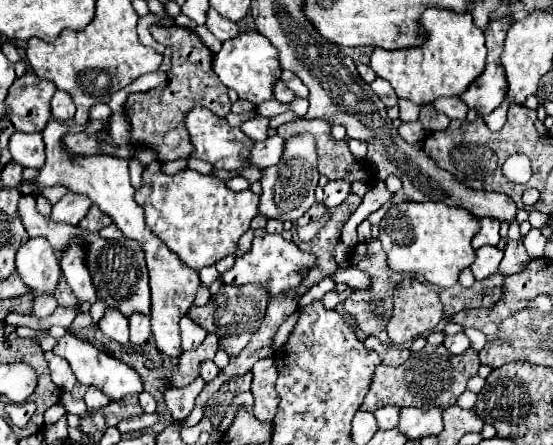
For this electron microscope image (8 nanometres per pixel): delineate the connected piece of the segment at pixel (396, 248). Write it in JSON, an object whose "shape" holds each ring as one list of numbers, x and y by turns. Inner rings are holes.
{"shape":[[404,202,386,212,380,224,380,242,388,256,388,266,402,272,422,274,426,282,438,288,450,288,458,282,464,268,474,262,472,236,480,230,480,220,464,208,452,208,444,202]]}

